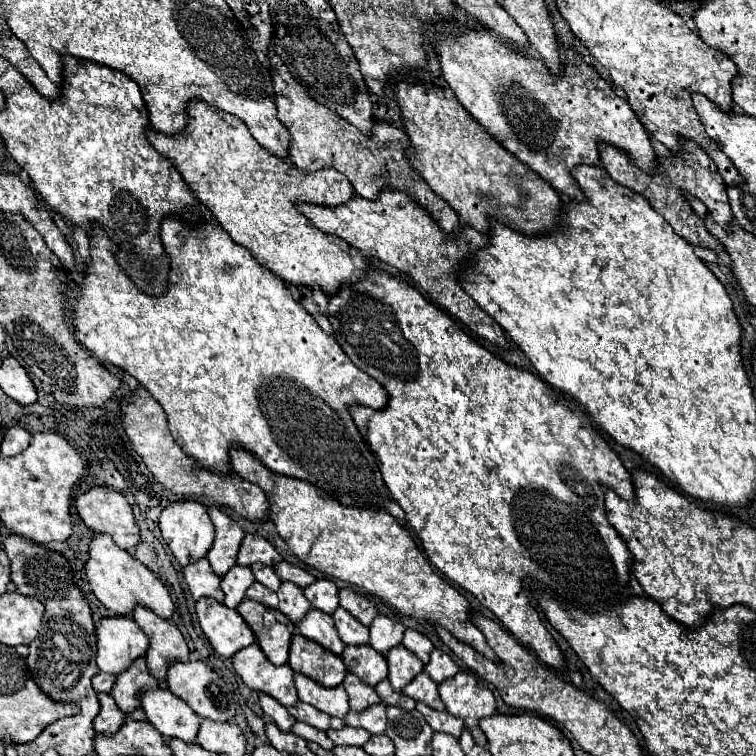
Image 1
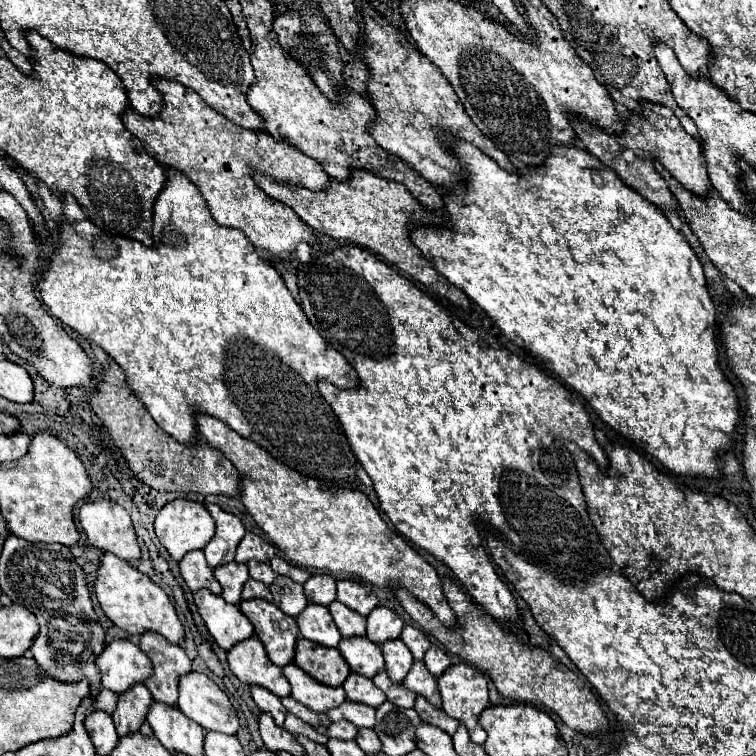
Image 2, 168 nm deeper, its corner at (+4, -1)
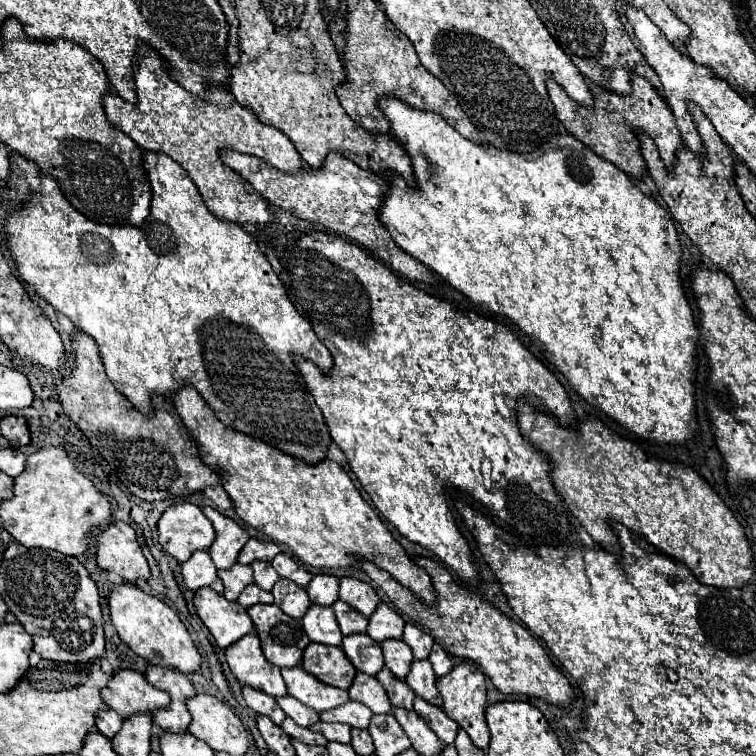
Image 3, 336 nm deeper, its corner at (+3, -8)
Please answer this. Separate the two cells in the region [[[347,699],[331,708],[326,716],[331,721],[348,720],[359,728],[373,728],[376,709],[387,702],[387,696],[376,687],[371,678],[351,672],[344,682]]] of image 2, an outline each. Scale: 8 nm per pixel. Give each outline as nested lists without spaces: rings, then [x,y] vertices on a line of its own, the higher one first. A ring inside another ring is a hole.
[[[351,672],[344,682],[344,690],[348,700],[352,702],[361,702],[378,709],[381,704],[387,702],[387,696],[376,687],[371,678]]]
[[[346,699],[340,706],[328,710],[326,716],[328,716],[331,721],[348,720],[348,722],[352,722],[352,724],[359,729],[373,728],[375,713],[376,709],[374,709],[373,706]]]

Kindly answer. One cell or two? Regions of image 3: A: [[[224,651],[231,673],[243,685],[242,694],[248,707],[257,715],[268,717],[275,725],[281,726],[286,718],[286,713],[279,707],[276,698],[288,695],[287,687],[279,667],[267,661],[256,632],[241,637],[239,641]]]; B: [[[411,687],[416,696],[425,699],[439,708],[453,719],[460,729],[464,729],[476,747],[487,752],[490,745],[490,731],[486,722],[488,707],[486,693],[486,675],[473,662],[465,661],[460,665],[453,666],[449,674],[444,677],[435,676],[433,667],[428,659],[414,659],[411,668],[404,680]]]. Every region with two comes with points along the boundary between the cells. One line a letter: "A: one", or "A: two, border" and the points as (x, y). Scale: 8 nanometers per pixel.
A: two, border (243, 686), (245, 684), (252, 686), (275, 698)
B: two, border (438, 678), (435, 681), (435, 685), (442, 699), (442, 707)

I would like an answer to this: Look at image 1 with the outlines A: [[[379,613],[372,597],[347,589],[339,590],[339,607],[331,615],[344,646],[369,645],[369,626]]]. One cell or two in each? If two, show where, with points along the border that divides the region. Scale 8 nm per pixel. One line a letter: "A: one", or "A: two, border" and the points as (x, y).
A: two, border (339, 607), (347, 610), (368, 627)

